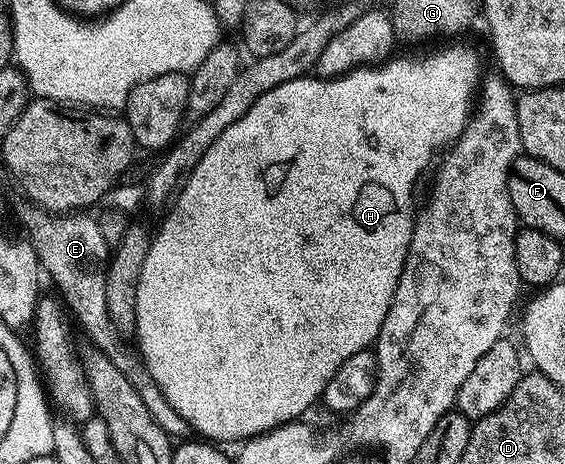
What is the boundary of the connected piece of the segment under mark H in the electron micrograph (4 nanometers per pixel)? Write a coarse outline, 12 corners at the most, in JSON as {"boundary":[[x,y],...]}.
{"boundary":[[450,46],[264,92],[150,239],[191,431],[303,417],[377,339]]}

